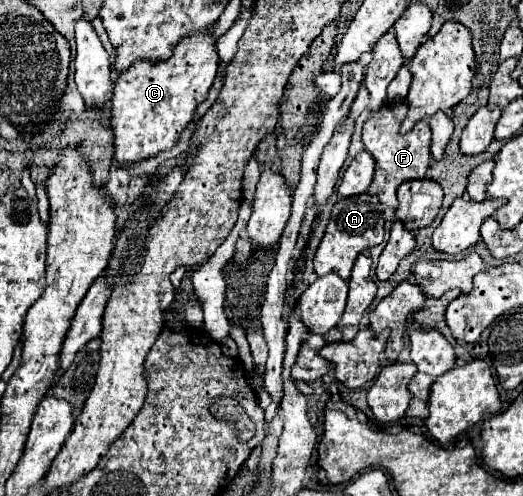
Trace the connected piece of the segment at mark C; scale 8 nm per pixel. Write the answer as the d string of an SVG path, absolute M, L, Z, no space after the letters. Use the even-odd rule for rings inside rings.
M213 27L203 29L203 33L195 31L185 35L179 45L173 49L173 55L165 61L145 61L139 59L131 65L131 69L125 69L113 89L113 99L111 99L111 127L115 129L115 161L123 165L125 169L131 169L135 163L145 161L147 157L171 149L181 131L187 127L191 121L195 107L207 99L207 93L215 81L217 75L217 49L215 49L217 39L213 37Z

